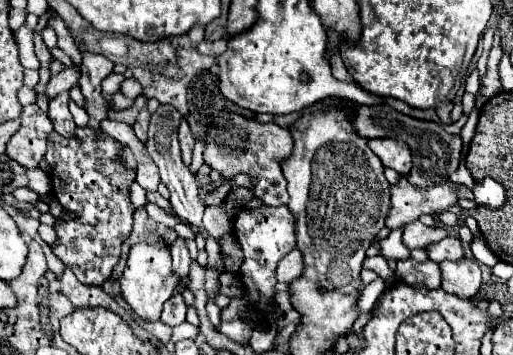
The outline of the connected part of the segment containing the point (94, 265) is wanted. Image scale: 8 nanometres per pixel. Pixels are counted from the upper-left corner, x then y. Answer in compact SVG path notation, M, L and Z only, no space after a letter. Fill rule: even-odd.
M77 128L73 138L63 138L57 132L47 138L45 160L53 168L53 194L73 214L69 222L59 220L55 224L59 240L51 248L83 284L101 286L111 276L113 266L119 262L121 244L131 232L135 206L129 200L129 186L135 176L117 162L119 152L121 144L117 140L107 134L97 138L91 128Z

